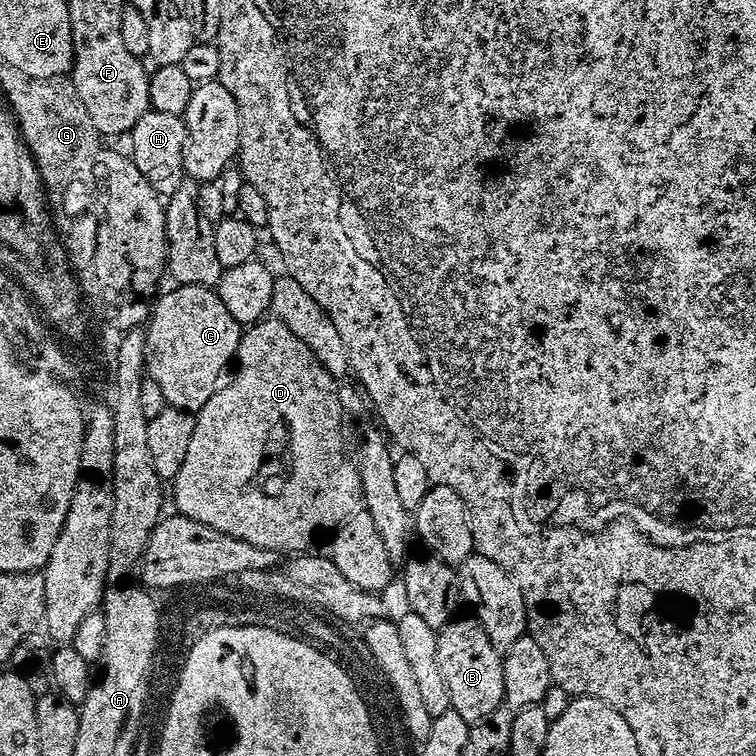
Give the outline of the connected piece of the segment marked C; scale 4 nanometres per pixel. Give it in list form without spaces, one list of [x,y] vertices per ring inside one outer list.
[[[181,284],[173,289],[173,292],[159,297],[162,315],[151,313],[156,324],[149,320],[146,324],[152,332],[152,347],[146,355],[146,372],[151,380],[158,382],[165,405],[195,414],[218,391],[220,375],[239,353],[242,328],[213,289],[197,284]]]

